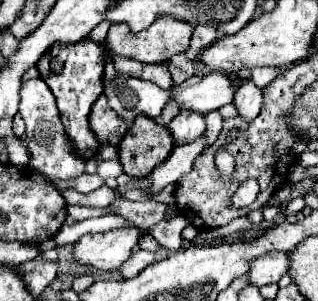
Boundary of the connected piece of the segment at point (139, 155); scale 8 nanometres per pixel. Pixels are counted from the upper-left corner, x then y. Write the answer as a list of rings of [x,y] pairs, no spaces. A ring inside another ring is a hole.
[[[144,115],[136,117],[134,125],[118,145],[118,159],[126,175],[142,179],[152,173],[168,153],[174,149],[174,139],[164,125]]]

